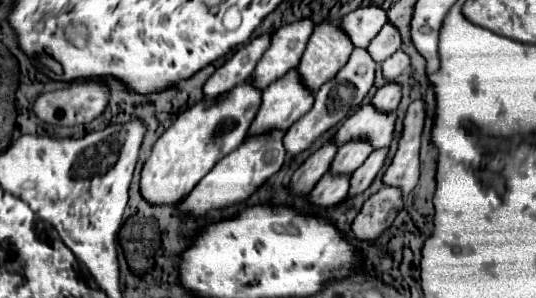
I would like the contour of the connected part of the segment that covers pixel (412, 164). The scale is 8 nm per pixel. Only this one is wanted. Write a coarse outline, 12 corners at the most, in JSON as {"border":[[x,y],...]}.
{"border":[[423,102],[405,110],[383,186],[407,196],[419,180]]}

